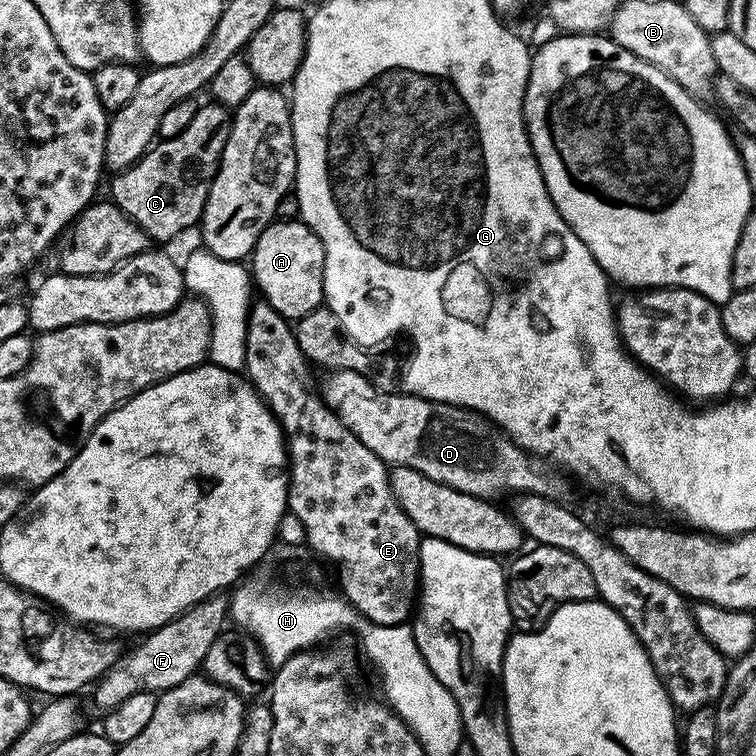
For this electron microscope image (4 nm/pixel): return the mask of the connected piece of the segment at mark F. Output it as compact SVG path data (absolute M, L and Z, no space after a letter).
M217 594L207 600L198 602L188 608L180 616L154 632L149 632L132 653L123 655L116 665L105 676L100 677L91 689L92 700L107 710L118 706L118 702L126 702L130 694L139 692L155 692L157 694L178 686L178 682L186 682L186 678L197 675L201 671L206 653L220 633L225 631L230 620L230 600L227 595Z

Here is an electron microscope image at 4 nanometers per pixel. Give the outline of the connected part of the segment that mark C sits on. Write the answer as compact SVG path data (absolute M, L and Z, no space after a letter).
M215 102L207 103L201 103L197 107L190 126L186 126L182 134L153 143L152 147L144 153L143 158L111 177L113 179L111 203L119 206L140 227L148 235L149 241L172 240L175 236L182 235L187 228L195 229L202 218L208 191L213 178L216 177L216 168L220 165L222 150L230 138L232 129L232 116L229 109Z

